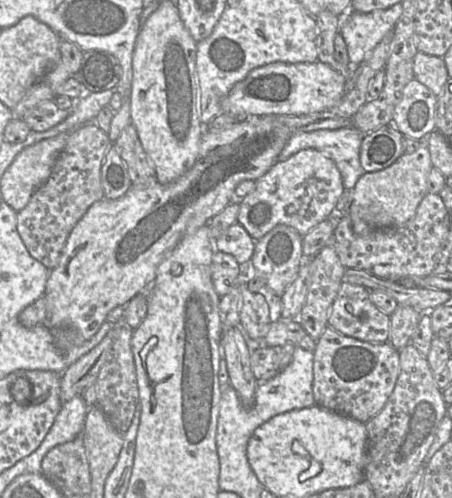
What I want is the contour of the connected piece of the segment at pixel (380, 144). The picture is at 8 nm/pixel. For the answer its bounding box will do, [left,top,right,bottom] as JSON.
[360,125,404,172]

